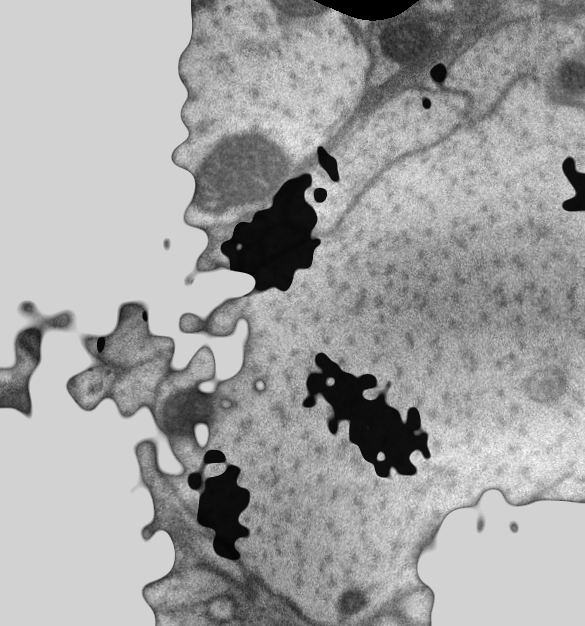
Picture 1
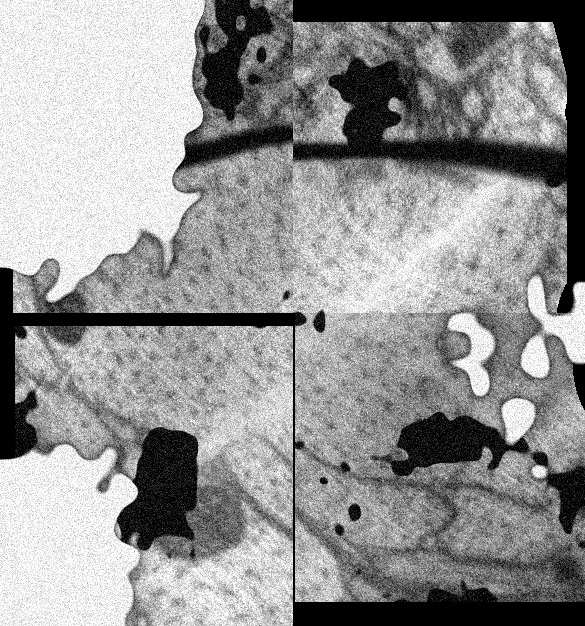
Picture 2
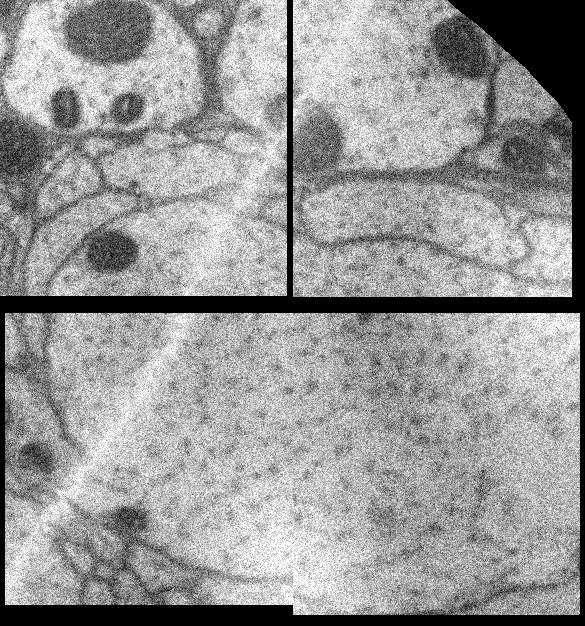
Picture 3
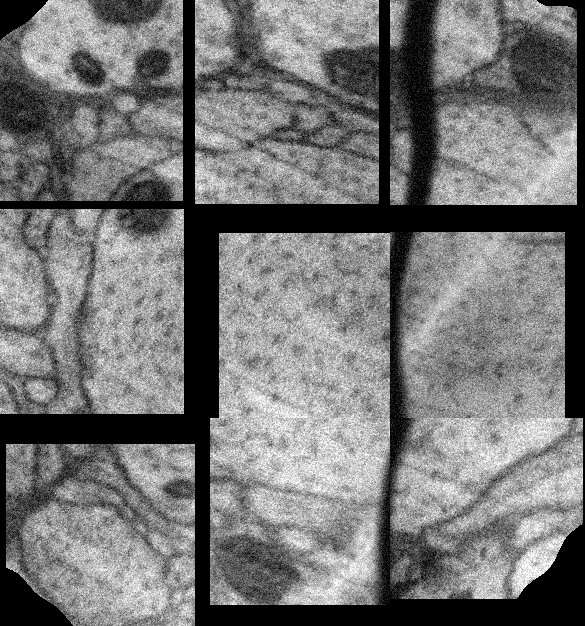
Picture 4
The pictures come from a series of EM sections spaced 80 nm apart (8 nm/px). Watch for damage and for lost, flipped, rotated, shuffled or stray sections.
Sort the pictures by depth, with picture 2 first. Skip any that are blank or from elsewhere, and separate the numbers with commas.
2, 3, 1, 4

